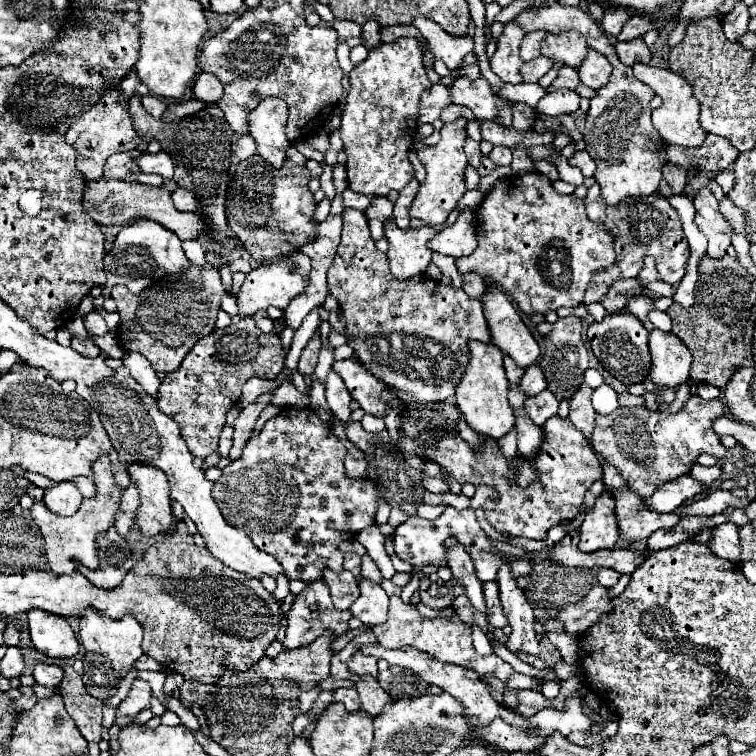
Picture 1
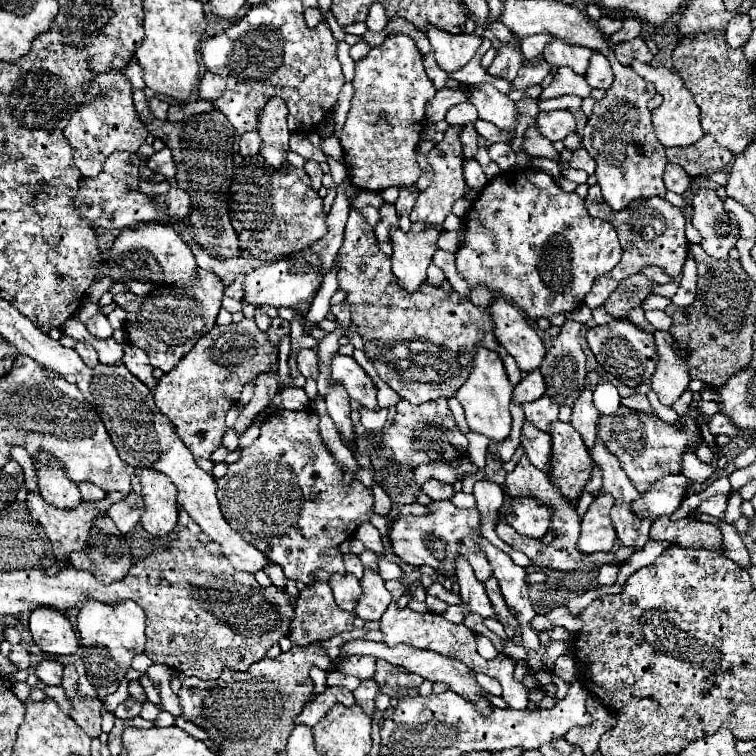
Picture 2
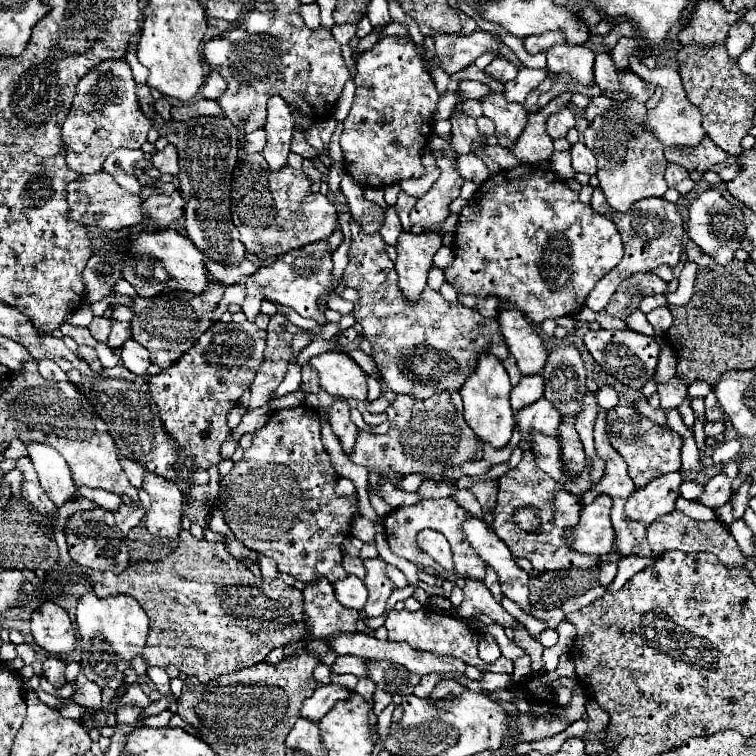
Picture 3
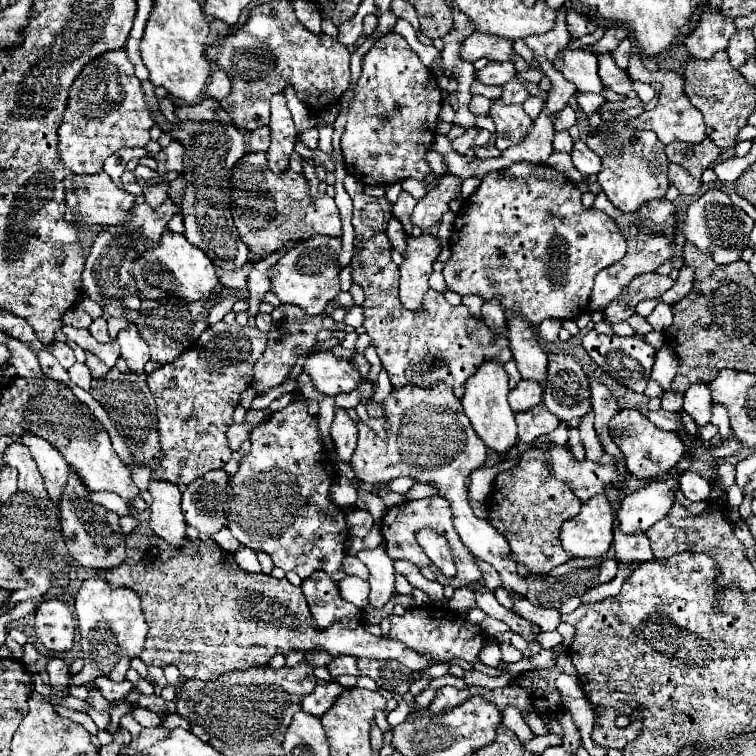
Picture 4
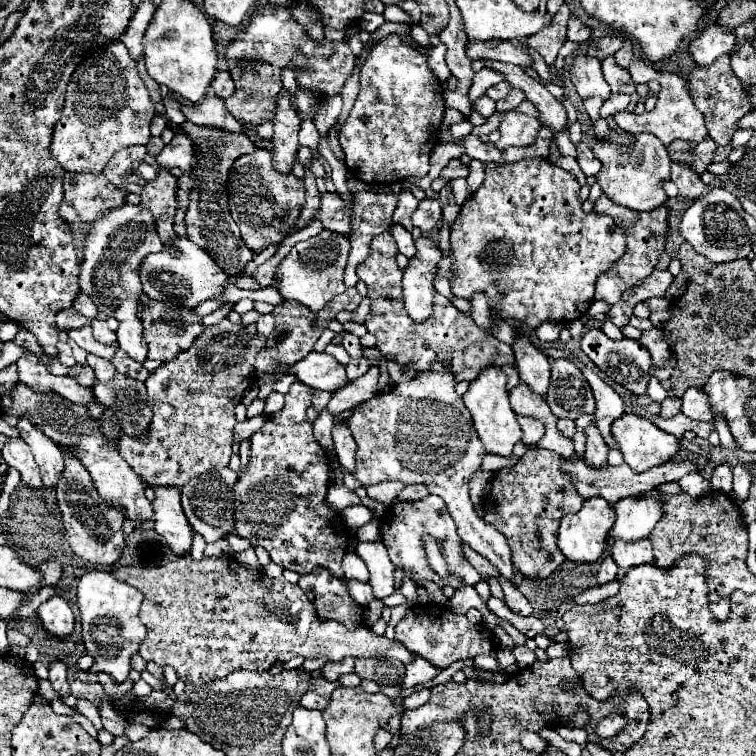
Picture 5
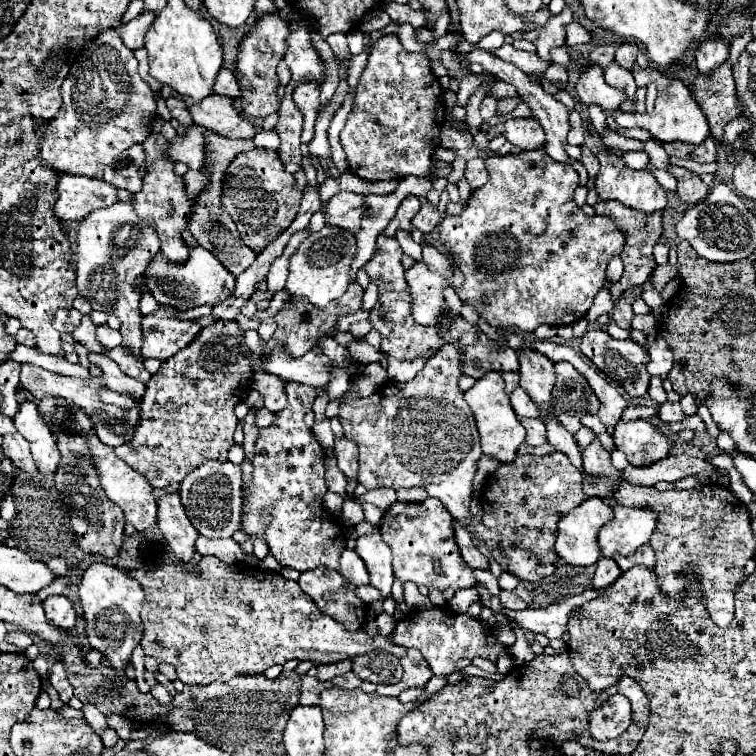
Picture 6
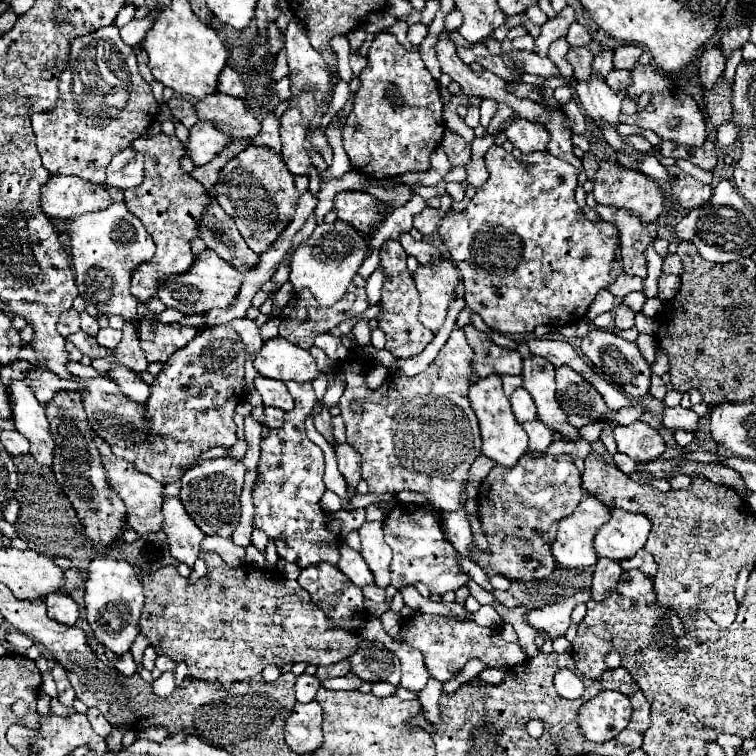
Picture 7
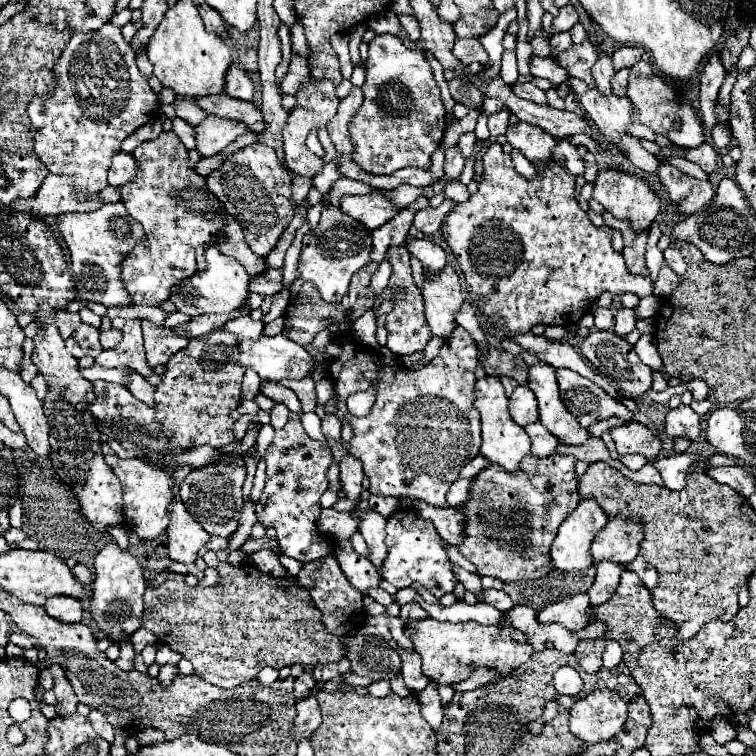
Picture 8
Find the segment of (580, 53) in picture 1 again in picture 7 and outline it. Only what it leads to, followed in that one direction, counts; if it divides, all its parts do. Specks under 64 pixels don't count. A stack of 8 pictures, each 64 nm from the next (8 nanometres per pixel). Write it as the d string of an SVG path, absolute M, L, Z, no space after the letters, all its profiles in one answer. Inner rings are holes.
M592 74L590 82L576 82L574 88L582 108L598 126L620 126L622 102L626 98L626 92L612 92L610 86L596 74Z

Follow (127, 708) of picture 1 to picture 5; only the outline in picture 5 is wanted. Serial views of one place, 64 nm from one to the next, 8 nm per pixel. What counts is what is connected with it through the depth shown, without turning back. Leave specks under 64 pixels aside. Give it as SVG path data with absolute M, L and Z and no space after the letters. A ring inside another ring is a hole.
M128 724L126 726L126 736L130 738L130 740L140 740L140 738L144 738L148 734L148 726L144 726L144 724Z

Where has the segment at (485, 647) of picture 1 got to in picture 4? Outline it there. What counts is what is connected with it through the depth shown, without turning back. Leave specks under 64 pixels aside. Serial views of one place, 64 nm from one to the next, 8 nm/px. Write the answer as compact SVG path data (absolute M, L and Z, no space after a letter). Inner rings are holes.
M488 642L488 646L484 648L484 652L482 652L482 656L480 656L478 660L480 660L482 664L486 664L486 666L498 666L498 664L502 662L498 644L496 644L496 642Z

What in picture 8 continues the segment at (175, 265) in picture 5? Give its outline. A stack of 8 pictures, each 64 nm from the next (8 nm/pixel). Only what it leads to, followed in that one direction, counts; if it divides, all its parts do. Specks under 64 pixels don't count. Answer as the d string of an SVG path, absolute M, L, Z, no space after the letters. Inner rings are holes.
M216 246L206 248L206 270L196 272L192 278L182 282L174 288L170 300L178 306L180 312L188 316L200 316L200 314L222 314L222 312L234 312L238 310L244 300L248 298L248 282L250 276L244 272L244 266L238 264L238 260L232 260L232 256L224 256Z

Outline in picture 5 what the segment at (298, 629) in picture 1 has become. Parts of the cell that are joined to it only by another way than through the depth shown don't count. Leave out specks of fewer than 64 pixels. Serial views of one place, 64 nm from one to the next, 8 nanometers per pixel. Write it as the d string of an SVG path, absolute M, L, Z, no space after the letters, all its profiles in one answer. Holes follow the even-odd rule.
M316 568L314 572L300 576L298 586L312 600L320 618L338 620L346 628L364 624L364 606L348 596L348 582L344 578L336 578L324 568Z

